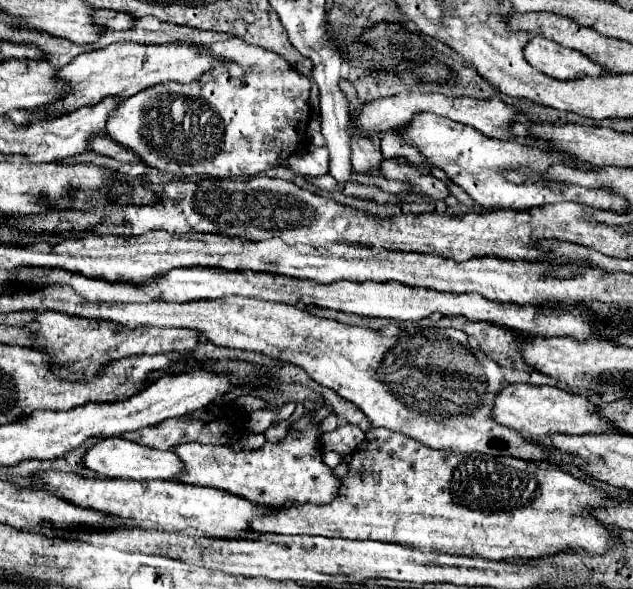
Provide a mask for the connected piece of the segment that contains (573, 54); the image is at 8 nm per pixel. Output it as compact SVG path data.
M534 37L524 49L524 57L534 69L560 81L580 79L586 75L604 75L604 69L580 51L560 47L558 43L544 37Z

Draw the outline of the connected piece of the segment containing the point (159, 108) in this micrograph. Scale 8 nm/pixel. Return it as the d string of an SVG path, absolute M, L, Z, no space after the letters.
M230 37L230 39L226 39L226 41L218 41L218 43L212 43L212 45L206 45L206 47L202 45L200 53L208 53L208 55L212 55L212 57L218 57L220 61L234 61L234 63L238 63L238 65L244 69L244 75L234 79L234 77L230 77L226 65L214 65L212 69L208 69L208 73L202 73L200 79L196 79L196 81L192 81L192 83L188 83L188 85L180 85L180 83L166 81L164 85L154 85L152 89L144 89L144 91L136 93L134 97L122 101L122 103L112 111L112 115L110 115L108 121L106 121L106 135L108 135L112 141L116 141L118 145L122 145L124 149L132 151L142 163L146 163L146 165L150 165L150 167L154 167L154 169L158 169L158 171L172 173L174 177L212 175L212 177L216 177L216 179L230 179L230 177L240 177L240 175L246 175L246 177L258 175L258 173L264 173L264 171L274 169L274 167L288 167L290 155L298 153L300 147L306 145L308 141L306 129L311 120L308 101L311 89L310 79L308 79L308 77L302 77L302 75L298 75L294 69L290 69L288 61L282 59L280 55L276 55L276 53L272 53L272 51L266 51L266 49L262 49L262 47L256 47L256 45L248 45L248 43L244 43L242 39L238 39L238 37Z

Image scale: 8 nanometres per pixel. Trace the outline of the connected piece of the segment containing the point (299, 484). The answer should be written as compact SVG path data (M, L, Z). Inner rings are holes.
M308 411L308 415L304 419L300 419L288 431L288 437L282 443L276 443L276 445L274 443L264 443L264 447L258 449L258 451L234 451L226 445L204 445L204 443L174 445L172 451L184 463L184 471L180 473L180 477L176 481L230 491L238 497L248 497L250 501L256 501L256 505L282 505L282 503L288 503L288 501L316 503L316 505L328 503L336 497L338 487L340 487L340 479L336 479L332 475L332 469L322 463L322 457L320 457L322 449L316 449L322 447L318 439L320 437L318 435L318 425L312 425L312 415L314 415L314 411Z

